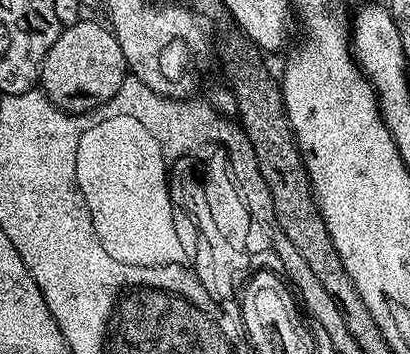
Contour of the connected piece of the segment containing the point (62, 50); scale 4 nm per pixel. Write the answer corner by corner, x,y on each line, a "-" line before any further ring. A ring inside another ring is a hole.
84,18
73,26
60,31
57,42
49,46
43,64
39,68
41,91
62,112
91,112
97,106
109,102
117,90
129,79
129,69
121,46
106,23

